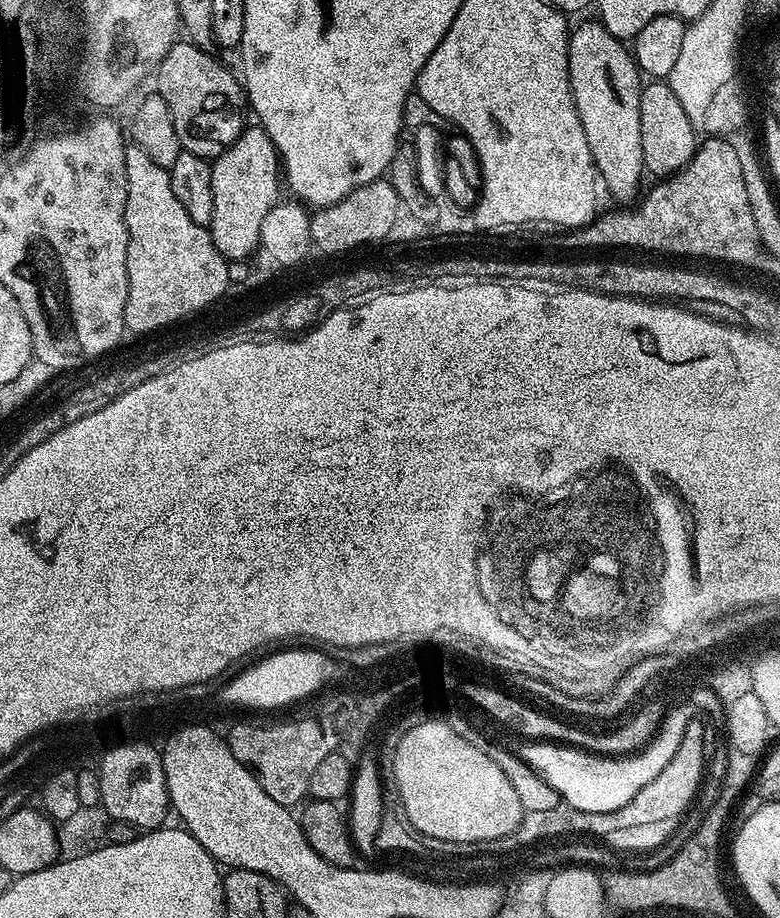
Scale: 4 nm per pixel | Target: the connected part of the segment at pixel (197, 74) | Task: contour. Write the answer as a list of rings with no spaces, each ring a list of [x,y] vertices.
[[[176,44],[171,56],[165,60],[163,75],[163,97],[170,106],[170,118],[174,118],[174,130],[178,130],[180,147],[205,158],[223,154],[225,148],[240,137],[246,127],[246,93],[244,85],[220,60],[212,57],[211,51],[194,44],[190,48]]]

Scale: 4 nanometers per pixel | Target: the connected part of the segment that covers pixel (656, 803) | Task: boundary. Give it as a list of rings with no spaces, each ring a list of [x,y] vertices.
[[[699,718],[689,720],[686,726],[686,734],[682,734],[682,742],[678,746],[678,754],[666,762],[666,770],[654,778],[654,782],[646,782],[630,802],[620,809],[624,814],[634,814],[634,822],[643,823],[651,820],[665,820],[667,817],[679,815],[683,816],[692,807],[693,800],[696,799],[697,792],[706,775],[706,752],[704,756],[704,724]]]

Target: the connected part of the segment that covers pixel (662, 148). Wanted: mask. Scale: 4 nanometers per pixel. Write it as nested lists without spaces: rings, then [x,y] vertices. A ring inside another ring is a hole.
[[[648,82],[641,87],[640,125],[644,166],[656,178],[679,172],[692,161],[692,155],[698,147],[698,135],[690,118],[686,118],[686,110],[682,110],[682,102],[678,102],[674,90],[667,82]]]

